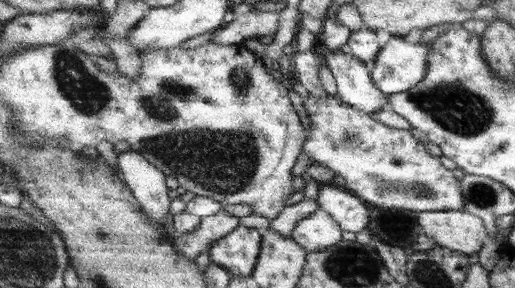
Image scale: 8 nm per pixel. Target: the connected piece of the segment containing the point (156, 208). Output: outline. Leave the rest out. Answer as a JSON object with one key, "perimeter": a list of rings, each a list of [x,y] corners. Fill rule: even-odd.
{"perimeter":[[[132,148],[118,155],[118,170],[141,209],[155,222],[166,224],[171,206],[167,174],[159,170],[145,155]]]}

